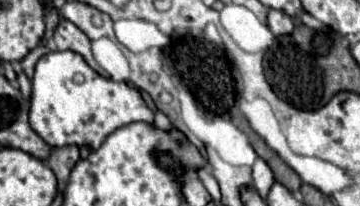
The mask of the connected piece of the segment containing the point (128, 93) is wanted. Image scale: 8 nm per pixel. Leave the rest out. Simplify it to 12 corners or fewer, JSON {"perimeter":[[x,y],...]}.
{"perimeter":[[51,51],[29,123],[47,145],[97,149],[153,111],[79,53]]}

